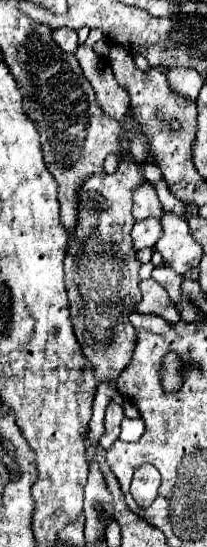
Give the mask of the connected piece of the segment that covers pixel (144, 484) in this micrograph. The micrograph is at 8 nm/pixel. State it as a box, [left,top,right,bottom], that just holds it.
[130,464,161,507]

